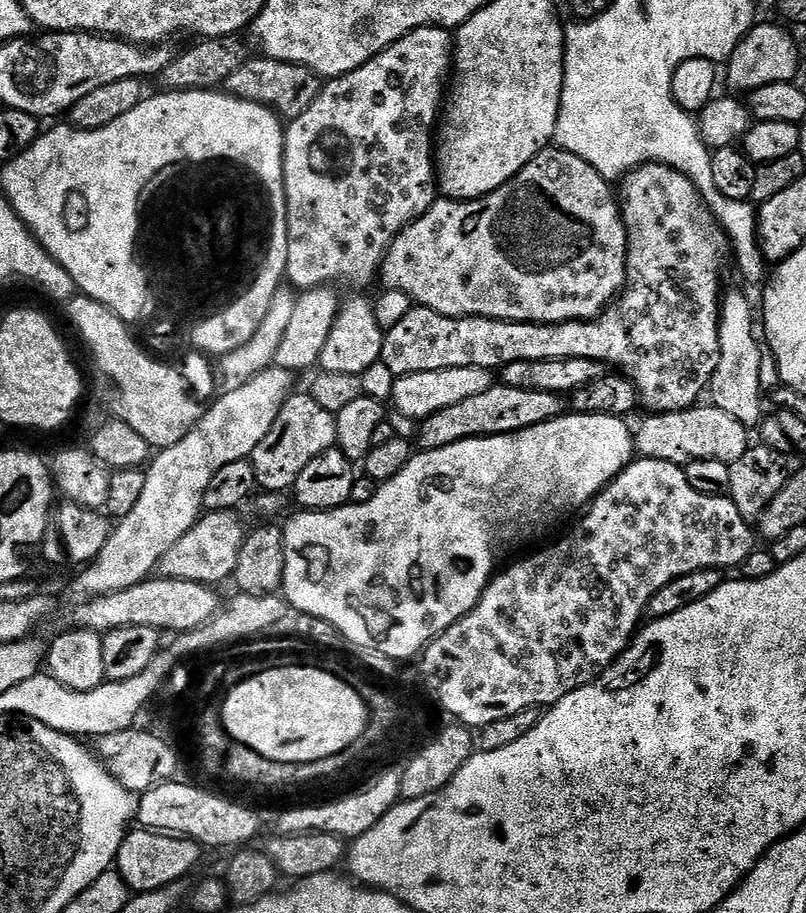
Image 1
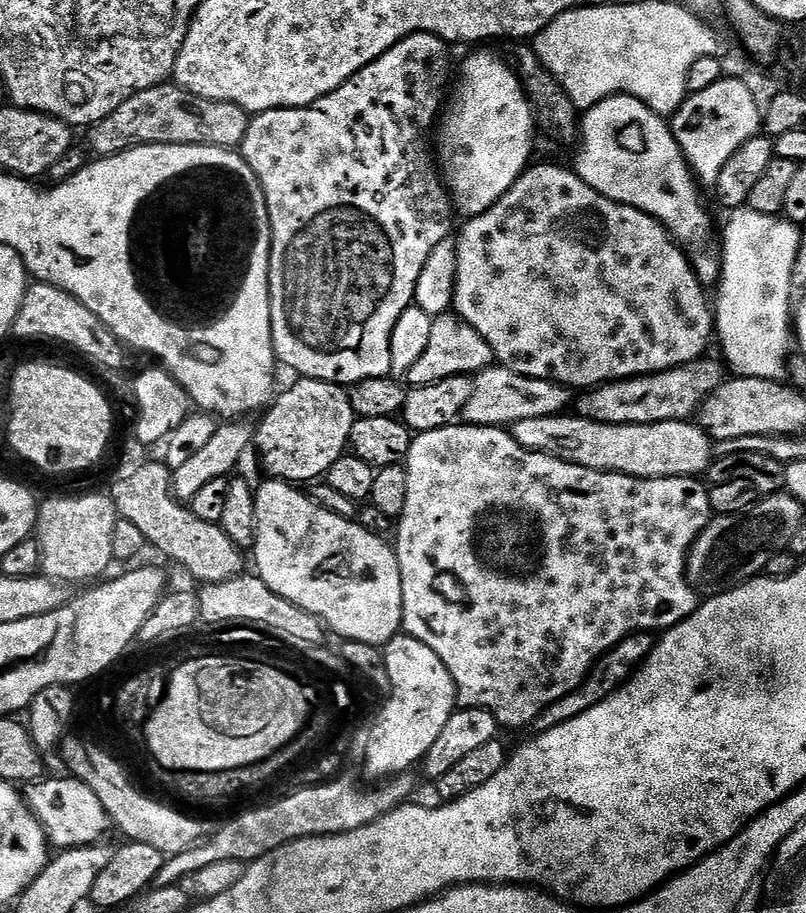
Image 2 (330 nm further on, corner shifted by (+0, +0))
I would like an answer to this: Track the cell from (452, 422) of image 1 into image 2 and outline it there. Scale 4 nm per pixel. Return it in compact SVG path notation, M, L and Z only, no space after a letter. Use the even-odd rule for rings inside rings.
M701 358L682 368L654 372L651 376L633 376L631 380L615 380L589 391L584 400L582 415L599 424L657 424L675 420L691 421L706 401L726 381L725 365L719 359ZM720 364L721 365L720 365ZM724 367L724 368L723 368Z

